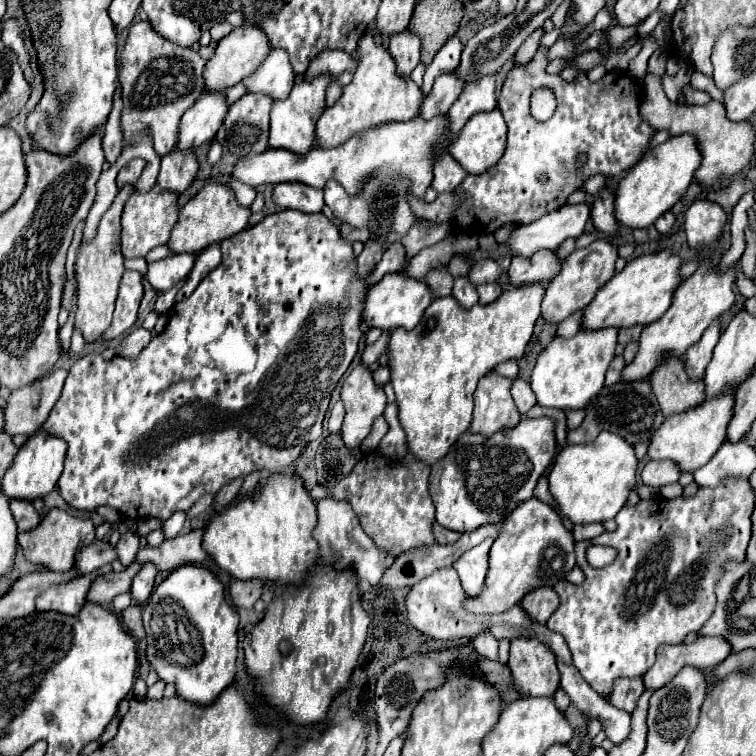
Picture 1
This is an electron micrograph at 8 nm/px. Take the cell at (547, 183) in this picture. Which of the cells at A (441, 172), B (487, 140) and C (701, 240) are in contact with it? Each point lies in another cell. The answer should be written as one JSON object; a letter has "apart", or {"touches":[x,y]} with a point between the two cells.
{"A":{"touches":[461,182]},"B":{"touches":[504,145]},"C":"apart"}

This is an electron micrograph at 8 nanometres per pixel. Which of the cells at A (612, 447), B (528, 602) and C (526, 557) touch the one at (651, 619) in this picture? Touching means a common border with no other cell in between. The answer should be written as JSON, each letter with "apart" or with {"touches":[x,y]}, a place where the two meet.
{"A":{"touches":[619,511]},"B":{"touches":[557,606]},"C":{"touches":[575,552]}}

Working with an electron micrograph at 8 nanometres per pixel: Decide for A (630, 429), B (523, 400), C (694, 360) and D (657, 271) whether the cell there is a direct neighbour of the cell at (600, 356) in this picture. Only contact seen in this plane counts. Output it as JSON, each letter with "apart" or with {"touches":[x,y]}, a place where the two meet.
{"A":{"touches":[593,396]},"B":{"touches":[531,390]},"C":"apart","D":{"touches":[600,328]}}

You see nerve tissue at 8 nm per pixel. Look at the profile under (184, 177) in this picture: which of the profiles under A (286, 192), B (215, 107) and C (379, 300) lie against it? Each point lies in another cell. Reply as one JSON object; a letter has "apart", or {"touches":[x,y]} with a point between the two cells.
{"A":"apart","B":{"touches":[184,148]},"C":"apart"}

